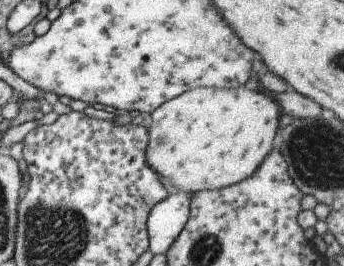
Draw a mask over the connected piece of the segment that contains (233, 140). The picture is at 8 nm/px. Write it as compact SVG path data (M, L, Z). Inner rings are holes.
M243 85L239 86L239 88L232 88L229 90L216 88L194 88L193 90L188 90L187 92L168 100L165 104L159 106L157 110L148 114L148 121L146 125L147 130L149 130L149 142L147 152L145 152L147 164L151 167L153 172L157 172L157 176L159 176L159 178L169 178L174 187L177 188L179 192L185 192L185 194L194 195L195 192L203 192L203 190L219 190L219 188L227 188L233 186L234 184L239 184L242 180L245 180L252 174L255 174L255 171L259 168L259 166L261 166L261 163L265 160L267 154L274 149L273 141L275 135L281 128L279 126L281 116L279 106L277 106L277 102L275 102L274 98L267 95L268 94L255 90L249 90L247 86Z

